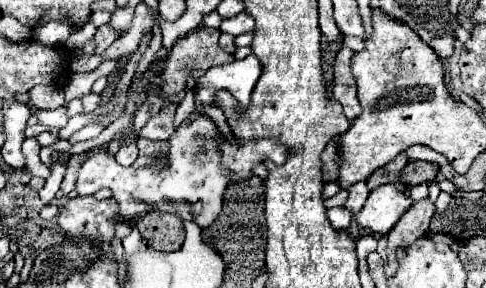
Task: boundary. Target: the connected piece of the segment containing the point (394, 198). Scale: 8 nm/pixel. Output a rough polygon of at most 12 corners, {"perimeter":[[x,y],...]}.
{"perimeter":[[385,184],[369,194],[355,220],[387,234],[413,200]]}

